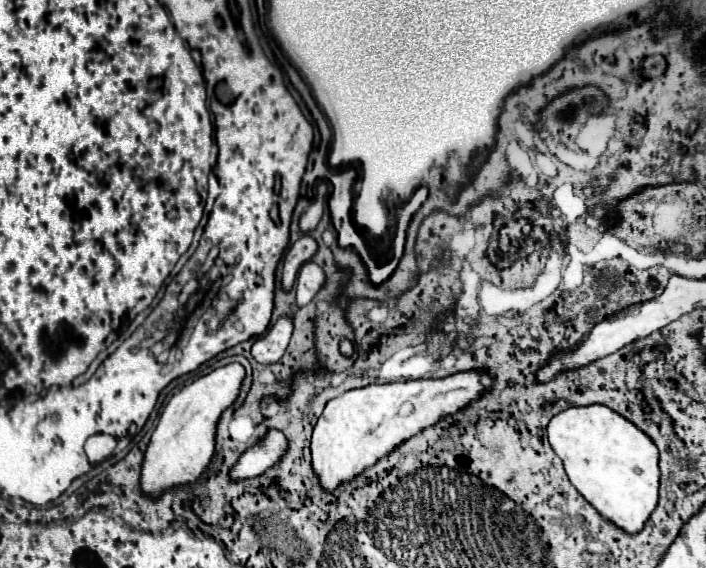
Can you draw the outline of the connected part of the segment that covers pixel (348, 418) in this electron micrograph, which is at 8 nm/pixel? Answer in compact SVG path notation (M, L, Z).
M466 370L446 378L368 384L332 398L310 438L312 470L318 476L320 488L334 492L342 482L350 482L350 478L356 478L362 470L374 466L378 458L396 450L406 438L420 434L426 426L434 426L434 422L446 418L446 414L456 414L478 400L482 390L486 390L482 376L488 374L482 374L482 370Z

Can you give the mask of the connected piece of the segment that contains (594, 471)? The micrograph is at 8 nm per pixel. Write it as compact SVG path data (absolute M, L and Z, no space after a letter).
M588 404L588 406L570 406L556 416L550 418L548 424L548 442L556 456L562 460L564 470L572 486L584 496L584 500L598 512L602 518L618 526L626 534L638 534L650 514L658 504L658 482L660 482L660 466L658 466L658 448L652 438L642 432L634 422L618 414L616 410L604 404Z

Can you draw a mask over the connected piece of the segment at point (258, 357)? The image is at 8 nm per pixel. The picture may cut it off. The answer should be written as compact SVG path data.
M280 318L264 336L260 336L252 346L252 356L260 364L274 364L282 358L292 336L292 318Z

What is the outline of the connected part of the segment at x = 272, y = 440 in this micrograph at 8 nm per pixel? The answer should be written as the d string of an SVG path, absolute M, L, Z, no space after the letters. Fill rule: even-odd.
M270 430L260 444L252 446L250 450L246 450L240 456L240 460L232 468L230 476L234 480L254 478L254 476L262 474L266 468L274 466L284 450L286 450L286 436L282 432L278 432L278 430Z

